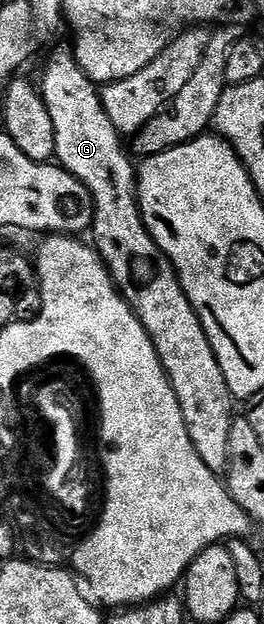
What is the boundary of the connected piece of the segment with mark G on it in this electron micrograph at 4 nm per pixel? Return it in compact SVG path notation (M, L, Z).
M73 52L58 53L47 63L46 70L42 73L40 92L48 107L48 115L52 115L52 127L56 131L54 157L57 164L69 171L77 181L84 183L84 187L90 192L94 204L92 243L102 257L102 262L105 263L114 286L118 288L123 299L130 304L131 311L136 315L136 319L140 319L144 331L156 347L166 377L170 380L172 391L180 403L180 411L188 427L188 439L192 439L192 447L196 447L196 455L204 459L204 463L213 473L225 474L228 463L228 431L236 416L234 410L236 401L230 395L230 388L224 379L224 371L220 371L220 363L212 351L212 343L208 343L208 335L188 295L182 289L182 284L178 282L178 273L152 239L148 227L144 227L136 194L136 165L128 156L127 148L125 151L122 147L123 134L118 132L112 119L108 119L108 113L104 111L102 97L95 82L91 81L90 76L75 61Z

